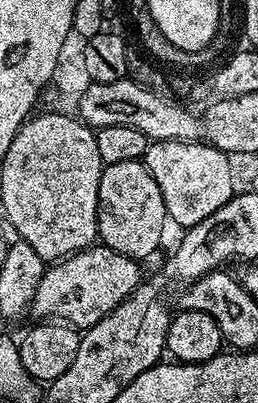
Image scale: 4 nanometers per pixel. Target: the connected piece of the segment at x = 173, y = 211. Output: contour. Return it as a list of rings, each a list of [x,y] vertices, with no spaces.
[[[153,140],[149,143],[142,163],[150,170],[154,182],[158,182],[158,190],[162,190],[162,202],[166,202],[168,219],[174,225],[181,224],[181,229],[192,228],[198,222],[210,218],[214,210],[218,210],[234,195],[232,188],[232,164],[229,153],[223,152],[209,142],[193,142],[191,140]]]

